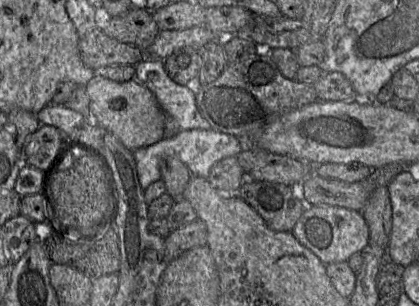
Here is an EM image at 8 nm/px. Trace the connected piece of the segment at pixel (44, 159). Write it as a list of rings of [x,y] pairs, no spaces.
[[[41,125],[26,141],[23,154],[28,165],[43,171],[54,157],[64,135],[54,126]]]

